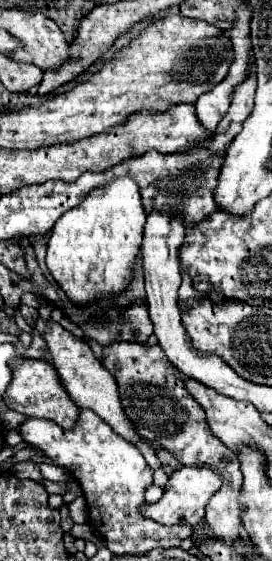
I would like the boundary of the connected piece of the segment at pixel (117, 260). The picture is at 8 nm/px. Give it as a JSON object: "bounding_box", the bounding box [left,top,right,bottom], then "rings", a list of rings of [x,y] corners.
{"bounding_box":[46,176,146,306],"rings":[[[124,176],[102,190],[94,190],[80,206],[66,212],[50,232],[46,264],[68,300],[86,306],[96,300],[120,296],[134,278],[134,262],[140,254],[146,212],[138,186]]]}

